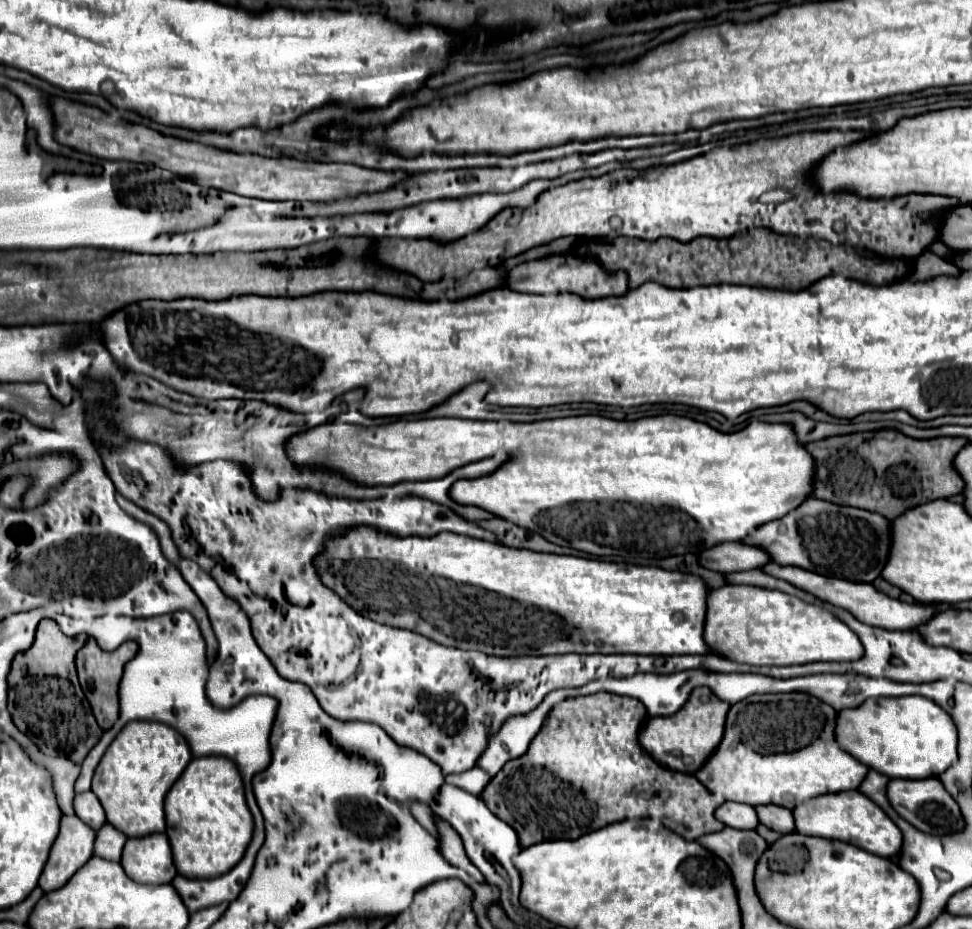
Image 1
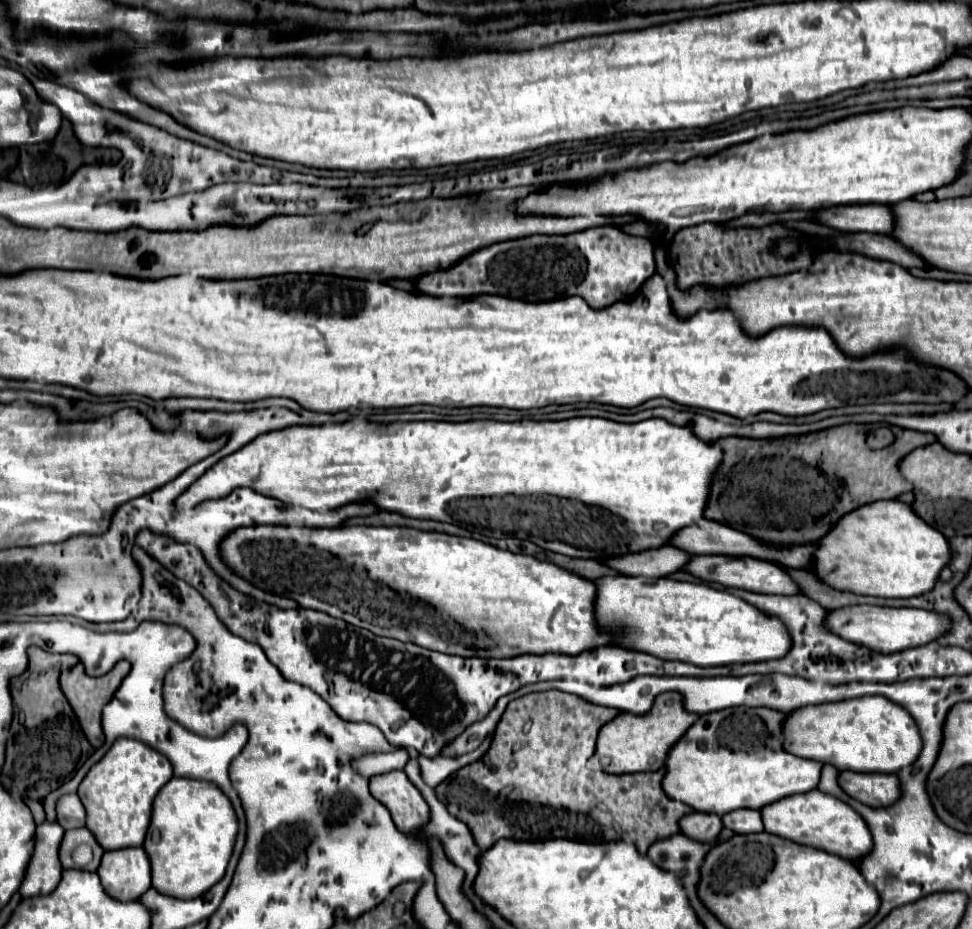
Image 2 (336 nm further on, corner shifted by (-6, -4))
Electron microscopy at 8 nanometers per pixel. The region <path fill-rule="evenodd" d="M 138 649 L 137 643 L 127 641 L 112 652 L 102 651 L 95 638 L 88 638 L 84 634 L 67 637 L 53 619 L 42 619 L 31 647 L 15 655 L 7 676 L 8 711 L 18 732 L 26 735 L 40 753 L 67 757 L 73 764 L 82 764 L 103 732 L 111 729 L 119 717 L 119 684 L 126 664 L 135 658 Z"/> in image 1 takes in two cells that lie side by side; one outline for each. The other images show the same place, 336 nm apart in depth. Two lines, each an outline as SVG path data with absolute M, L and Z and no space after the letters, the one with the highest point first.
M44 618L38 624L31 647L15 655L7 676L8 711L18 732L26 735L40 753L67 757L73 764L82 764L104 732L93 716L76 671L75 659L87 638L84 634L67 637L57 622Z
M87 638L85 646L78 651L75 659L78 681L102 731L111 729L119 717L119 684L126 664L135 658L138 649L137 643L127 641L112 652L102 651L95 638Z

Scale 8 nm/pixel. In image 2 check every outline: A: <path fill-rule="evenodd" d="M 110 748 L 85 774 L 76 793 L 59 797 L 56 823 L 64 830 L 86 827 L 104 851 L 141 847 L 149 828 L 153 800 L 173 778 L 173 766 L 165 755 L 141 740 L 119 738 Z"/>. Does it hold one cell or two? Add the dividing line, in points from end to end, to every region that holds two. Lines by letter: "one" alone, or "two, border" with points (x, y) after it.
A: two, border (76, 793), (85, 811), (85, 826)

